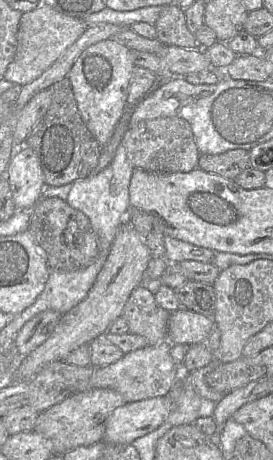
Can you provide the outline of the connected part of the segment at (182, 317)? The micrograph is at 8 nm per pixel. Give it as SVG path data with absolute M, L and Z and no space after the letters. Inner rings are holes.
M180 309L170 313L167 340L172 345L183 344L190 347L205 342L213 326L213 318Z

